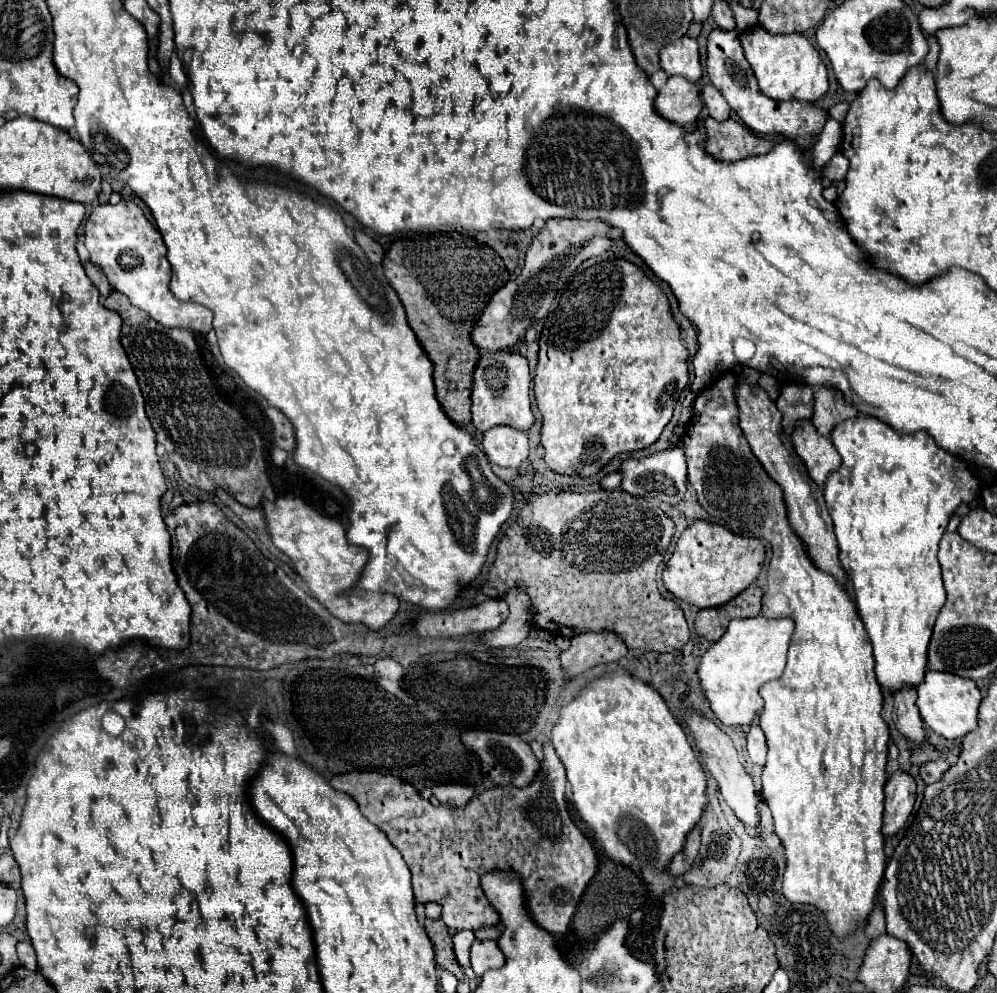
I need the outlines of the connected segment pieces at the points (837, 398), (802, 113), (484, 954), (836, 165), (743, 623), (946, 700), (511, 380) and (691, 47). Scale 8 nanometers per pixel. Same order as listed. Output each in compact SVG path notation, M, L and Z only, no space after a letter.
M815 387L815 415L811 423L823 437L829 437L833 427L849 417L857 417L859 411L849 407L843 397L827 387Z
M713 29L707 39L707 73L711 83L723 93L731 109L739 115L739 119L755 133L779 133L785 139L791 139L801 149L811 149L819 131L823 131L829 113L825 109L815 107L805 101L775 101L759 91L757 79L743 55L743 47L739 43L739 31L723 31Z
M475 941L471 947L471 967L481 977L485 971L505 965L505 955L497 941Z
M833 157L823 169L823 177L829 179L831 183L837 183L837 181L845 179L847 169L849 169L849 161L845 157Z
M735 619L725 635L701 657L697 677L703 695L709 701L715 717L729 727L749 727L755 715L761 713L763 699L759 687L771 679L779 679L785 669L785 655L793 635L791 619Z
M927 671L925 681L917 687L917 695L917 707L921 711L925 725L931 727L937 735L953 741L977 729L977 709L981 703L981 691L973 679L941 671Z
M497 351L483 353L473 371L473 387L471 387L471 413L473 427L479 431L487 431L495 425L511 425L515 429L527 431L533 423L533 411L529 401L529 363L517 351Z
M681 37L675 43L669 43L667 47L663 47L659 57L661 67L669 77L681 75L695 83L703 75L699 61L699 43L693 37Z

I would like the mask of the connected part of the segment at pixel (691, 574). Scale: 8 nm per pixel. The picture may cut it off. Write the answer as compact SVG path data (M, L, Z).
M693 521L679 537L671 559L663 571L663 585L677 599L697 605L699 609L721 607L745 591L761 573L765 547L759 539L749 539L727 531L721 525Z

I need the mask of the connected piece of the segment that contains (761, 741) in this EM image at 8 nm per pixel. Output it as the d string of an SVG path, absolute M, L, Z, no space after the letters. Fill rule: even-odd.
M751 725L749 727L749 735L747 735L747 751L749 757L755 765L763 767L765 765L765 757L767 757L767 743L765 743L765 735L761 731L759 725Z

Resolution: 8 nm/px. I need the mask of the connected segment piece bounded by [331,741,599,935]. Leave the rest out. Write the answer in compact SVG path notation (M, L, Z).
M549 741L543 743L541 767L527 787L491 787L473 797L465 807L433 807L427 799L419 795L415 787L393 775L345 773L331 779L331 787L351 795L359 805L361 813L373 825L377 825L389 837L389 841L401 851L405 863L413 873L415 899L419 903L439 903L443 907L443 921L451 931L475 931L481 927L499 925L499 913L495 911L495 907L491 907L481 889L481 875L489 871L511 871L519 875L529 915L541 929L545 929L551 935L561 935L567 931L569 921L583 895L583 889L591 881L591 875L597 873L599 861L593 843L569 819L565 803L565 785L565 767L555 755L555 749Z

